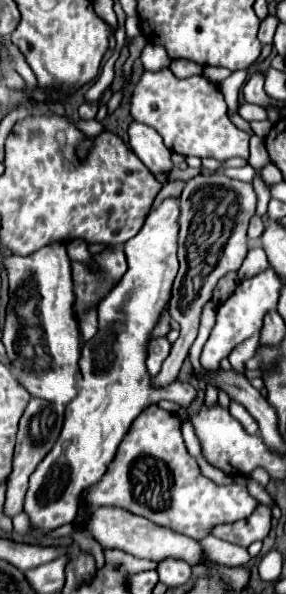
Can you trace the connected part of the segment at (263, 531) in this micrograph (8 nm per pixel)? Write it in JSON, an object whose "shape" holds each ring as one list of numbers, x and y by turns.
{"shape":[[260,503,260,507,256,507,256,511,248,519,212,527,210,535,248,549,250,543,262,541,268,535,268,531,270,531,270,507]]}

